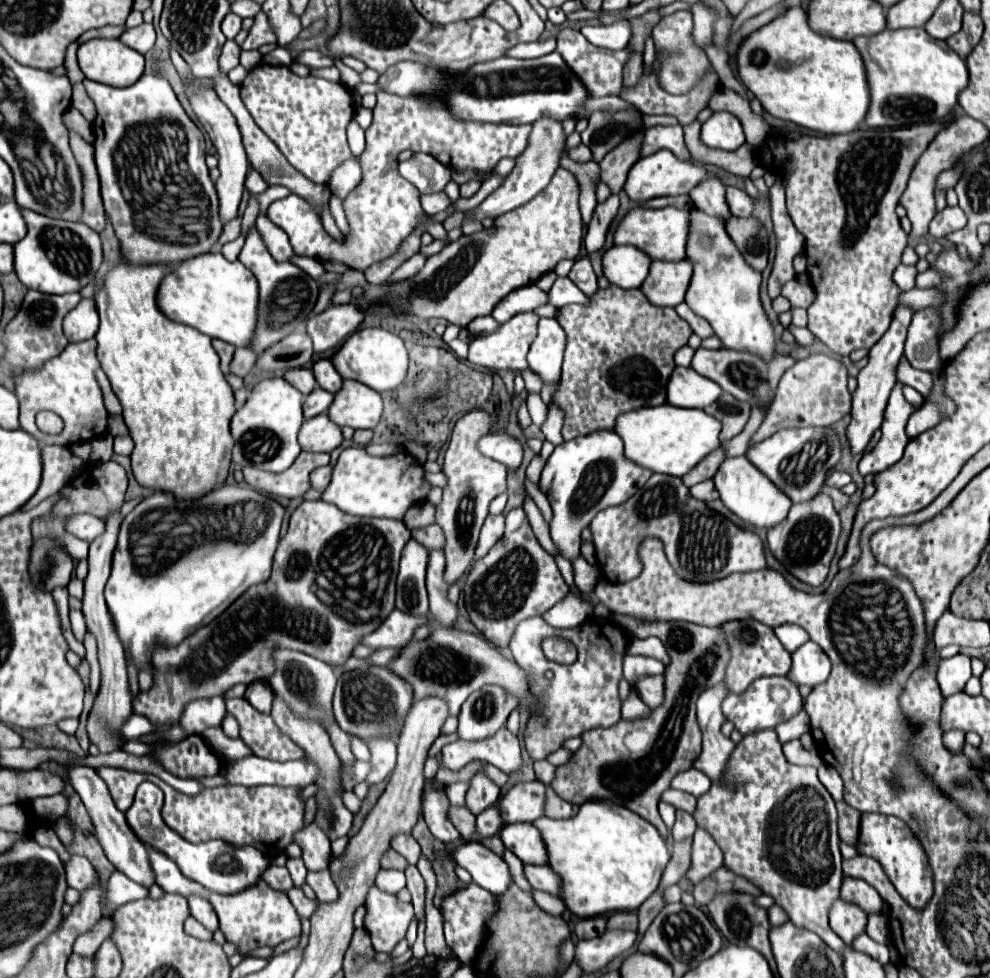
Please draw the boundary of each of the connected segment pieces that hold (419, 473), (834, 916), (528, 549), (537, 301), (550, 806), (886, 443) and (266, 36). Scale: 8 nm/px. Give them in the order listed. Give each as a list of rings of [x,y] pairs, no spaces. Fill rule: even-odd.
[[[350,446],[342,450],[322,500],[338,506],[346,514],[402,520],[412,504],[426,498],[428,490],[430,484],[424,480],[422,466],[408,452],[402,450],[394,456],[376,458],[370,456],[362,446]]]
[[[838,896],[830,908],[830,926],[846,944],[850,944],[858,934],[864,932],[866,912]]]
[[[514,508],[506,514],[504,536],[484,558],[476,560],[462,584],[462,592],[472,624],[486,640],[496,644],[496,648],[506,648],[520,620],[550,610],[556,602],[566,598],[570,588],[566,586],[554,558],[538,544],[524,510]]]
[[[530,284],[510,292],[504,300],[500,300],[492,310],[492,318],[502,324],[512,316],[520,312],[532,312],[536,306],[542,306],[542,304],[546,304],[546,294],[536,284]]]
[[[548,788],[546,794],[546,816],[548,818],[572,818],[578,812],[580,806],[574,806],[572,802],[562,800],[560,796],[554,794],[552,788]]]
[[[898,382],[890,394],[884,422],[880,428],[882,438],[872,448],[872,452],[862,456],[860,466],[876,466],[876,470],[886,470],[888,466],[896,464],[902,458],[902,452],[910,440],[906,436],[906,422],[914,410],[916,408],[904,400],[902,384]]]
[[[258,12],[254,18],[254,26],[250,28],[250,34],[242,44],[242,50],[254,50],[254,48],[260,48],[264,44],[274,44],[274,42],[276,42],[276,36],[268,24],[266,14]]]

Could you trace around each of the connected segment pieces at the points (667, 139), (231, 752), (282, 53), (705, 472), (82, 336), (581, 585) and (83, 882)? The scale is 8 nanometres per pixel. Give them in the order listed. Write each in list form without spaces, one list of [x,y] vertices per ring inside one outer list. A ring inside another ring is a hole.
[[[680,124],[676,126],[654,126],[644,132],[644,140],[640,146],[640,156],[654,154],[660,148],[668,148],[680,160],[690,160],[690,154],[684,144],[684,132]]]
[[[208,728],[206,732],[202,732],[202,736],[206,738],[206,742],[212,746],[212,750],[220,756],[220,758],[242,758],[252,754],[250,748],[238,740],[238,738],[228,738],[222,728]]]
[[[280,46],[264,56],[264,64],[272,64],[272,66],[290,66],[292,62],[294,62],[292,54],[286,48],[280,48]]]
[[[718,448],[716,452],[712,452],[710,456],[706,456],[694,470],[690,470],[686,476],[682,476],[682,482],[684,482],[688,488],[692,488],[692,486],[698,484],[698,482],[710,480],[710,478],[716,474],[716,470],[718,470],[718,466],[722,464],[722,460],[724,460],[724,452],[722,452],[722,448]]]
[[[82,300],[64,318],[64,334],[70,342],[82,342],[94,338],[98,332],[98,312],[94,300]]]
[[[582,556],[576,562],[572,562],[572,566],[574,566],[574,582],[578,590],[582,594],[592,594],[594,586],[598,584],[598,568],[588,564]]]
[[[78,854],[70,856],[70,860],[66,862],[66,882],[70,888],[84,890],[96,878],[98,878],[98,874],[96,874],[94,866],[90,864],[90,860],[86,860],[84,856],[78,856]]]

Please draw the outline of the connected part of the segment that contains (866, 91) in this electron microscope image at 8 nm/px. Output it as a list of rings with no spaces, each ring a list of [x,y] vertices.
[[[802,6],[786,10],[740,44],[738,74],[772,116],[820,134],[854,132],[870,110],[870,86],[858,48],[814,32]]]

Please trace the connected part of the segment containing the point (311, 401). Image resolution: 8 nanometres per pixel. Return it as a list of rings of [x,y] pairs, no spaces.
[[[314,388],[314,392],[310,392],[304,400],[304,416],[314,418],[314,416],[326,412],[330,408],[332,400],[334,400],[334,394],[330,394],[322,388]]]

